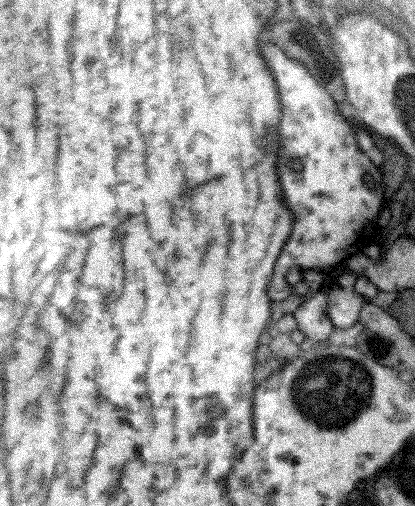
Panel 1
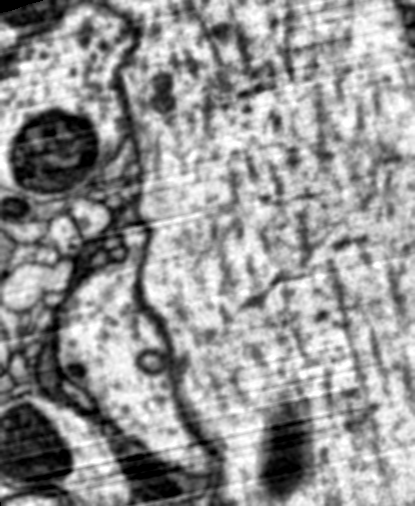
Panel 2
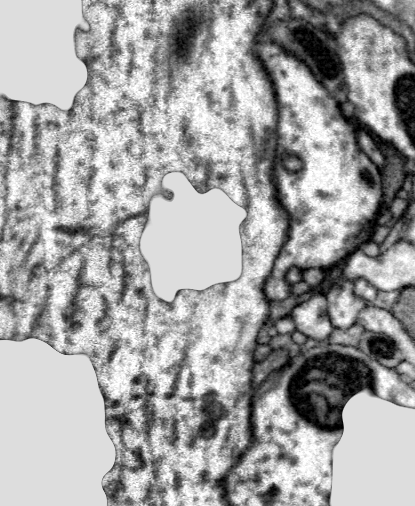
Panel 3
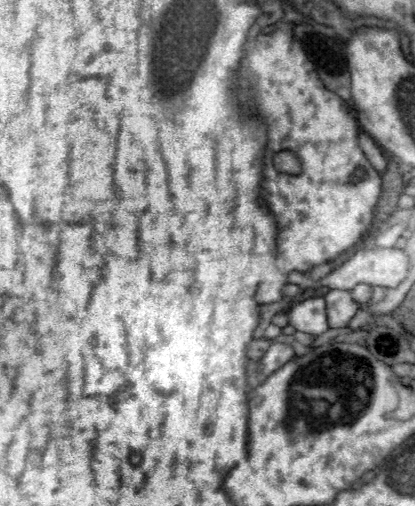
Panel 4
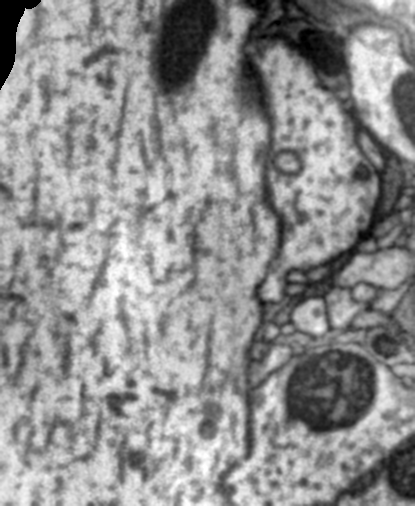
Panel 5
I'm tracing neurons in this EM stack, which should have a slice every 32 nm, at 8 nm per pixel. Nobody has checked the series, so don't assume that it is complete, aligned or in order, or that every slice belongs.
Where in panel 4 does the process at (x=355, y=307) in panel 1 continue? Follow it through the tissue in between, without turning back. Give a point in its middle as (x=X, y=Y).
(x=341, y=309)

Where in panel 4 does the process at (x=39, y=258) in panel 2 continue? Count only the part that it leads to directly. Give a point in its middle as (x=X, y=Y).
(x=362, y=294)

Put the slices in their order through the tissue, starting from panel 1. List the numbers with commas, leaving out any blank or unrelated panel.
1, 3, 2, 5, 4

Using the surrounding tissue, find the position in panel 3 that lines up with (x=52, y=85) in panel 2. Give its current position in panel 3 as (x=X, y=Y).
(x=315, y=455)

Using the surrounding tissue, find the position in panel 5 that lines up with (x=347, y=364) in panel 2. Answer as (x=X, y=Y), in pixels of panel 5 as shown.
(x=101, y=110)

